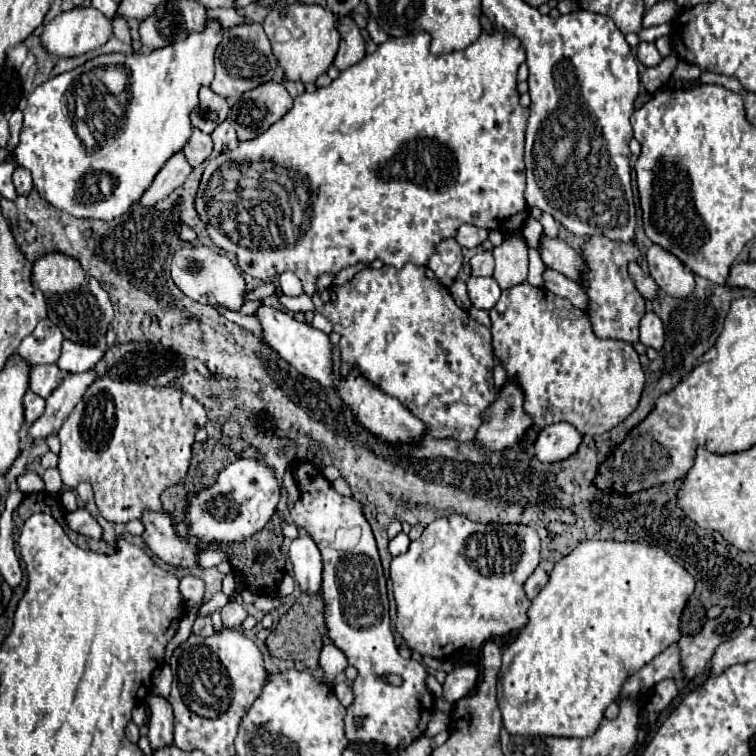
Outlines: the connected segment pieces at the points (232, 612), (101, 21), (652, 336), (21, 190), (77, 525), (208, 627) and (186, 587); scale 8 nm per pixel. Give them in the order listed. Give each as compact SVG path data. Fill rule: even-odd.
M233 600L221 608L221 616L223 616L223 624L227 628L235 628L235 626L241 626L245 622L247 610L239 600Z
M75 8L45 26L43 44L55 56L79 56L103 46L111 34L111 20L99 10Z
M647 312L641 322L639 322L639 342L643 342L647 348L655 348L659 350L663 346L663 324L661 320L657 318L657 314L653 312Z
M17 166L15 172L13 172L13 184L15 184L15 190L17 190L19 196L27 196L33 190L31 174L27 174L27 170L23 170L21 166Z
M77 508L75 512L67 512L65 520L73 532L79 532L79 534L85 534L91 538L101 538L101 526L85 508Z
M201 616L195 620L195 626L193 626L193 632L195 634L213 634L213 622L211 622L211 616Z
M185 576L181 578L181 586L179 586L181 594L183 594L183 602L185 606L193 606L195 602L201 602L203 600L203 590L205 590L205 584L199 576Z

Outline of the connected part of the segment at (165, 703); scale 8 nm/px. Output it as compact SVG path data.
M151 694L147 698L151 718L149 718L149 742L153 750L173 744L173 708L167 698Z

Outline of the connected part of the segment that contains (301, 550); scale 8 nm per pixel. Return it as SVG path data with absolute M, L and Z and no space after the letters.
M299 536L289 546L289 558L293 562L295 580L303 592L321 590L321 554L311 536Z

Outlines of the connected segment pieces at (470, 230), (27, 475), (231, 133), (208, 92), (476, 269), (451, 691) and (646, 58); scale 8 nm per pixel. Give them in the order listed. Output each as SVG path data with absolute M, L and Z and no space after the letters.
M465 224L465 226L459 228L455 240L459 242L459 246L471 250L471 248L477 248L477 246L481 245L488 238L488 234L488 230Z
M25 470L21 476L17 476L17 486L19 486L19 490L23 494L31 494L31 492L45 490L41 476L37 472L33 472L33 470Z
M225 120L223 124L219 124L213 134L213 144L215 144L215 152L229 152L233 148L237 148L237 136L235 136L235 128Z
M201 88L199 90L199 108L201 110L211 110L219 116L219 122L225 120L227 112L229 112L229 106L227 106L227 100L219 94L215 94L211 88Z
M481 250L477 252L471 260L471 276L491 276L493 274L493 258L491 258L491 252L487 250Z
M459 666L451 674L447 674L443 682L443 698L449 702L457 702L467 696L479 680L479 672L475 666Z
M639 42L639 46L637 46L637 60L641 64L645 64L645 66L651 68L651 66L657 66L663 58L657 52L657 48L655 48L653 42Z

